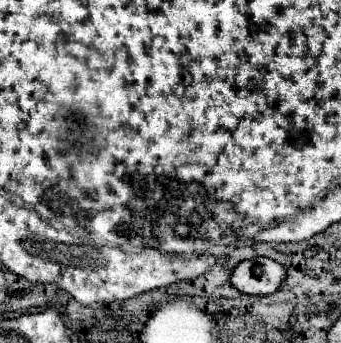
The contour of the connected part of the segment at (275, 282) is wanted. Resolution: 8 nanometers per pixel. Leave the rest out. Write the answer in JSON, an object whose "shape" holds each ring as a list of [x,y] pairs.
{"shape":[[[267,257],[241,261],[231,273],[231,285],[247,295],[269,295],[279,289],[285,279],[285,267]]]}

